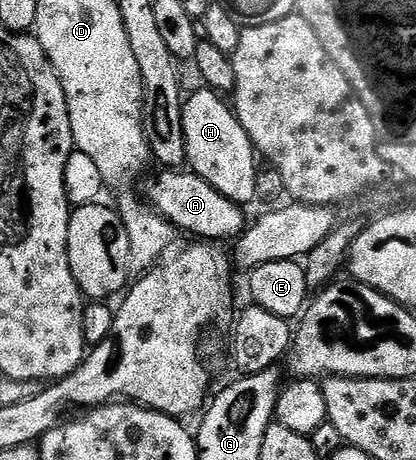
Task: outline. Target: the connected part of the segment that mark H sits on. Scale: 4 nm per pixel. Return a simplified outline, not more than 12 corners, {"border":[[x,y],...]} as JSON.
{"border":[[184,101],[187,167],[248,206],[256,160],[229,101]]}

